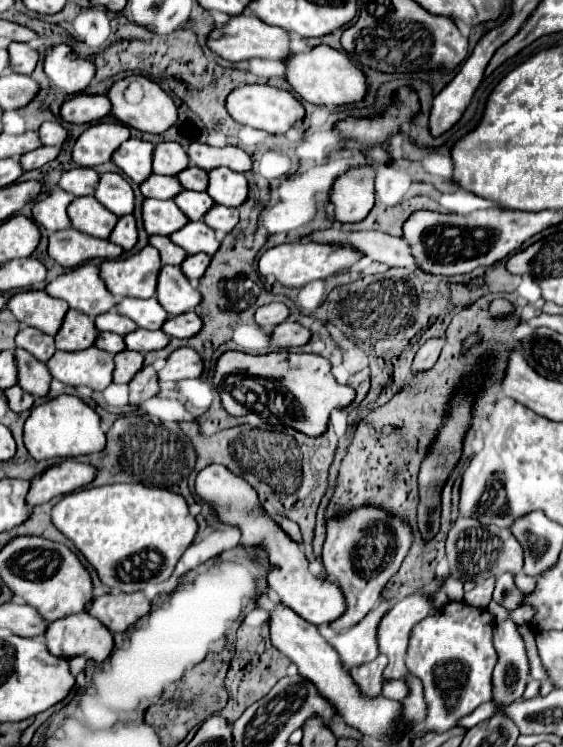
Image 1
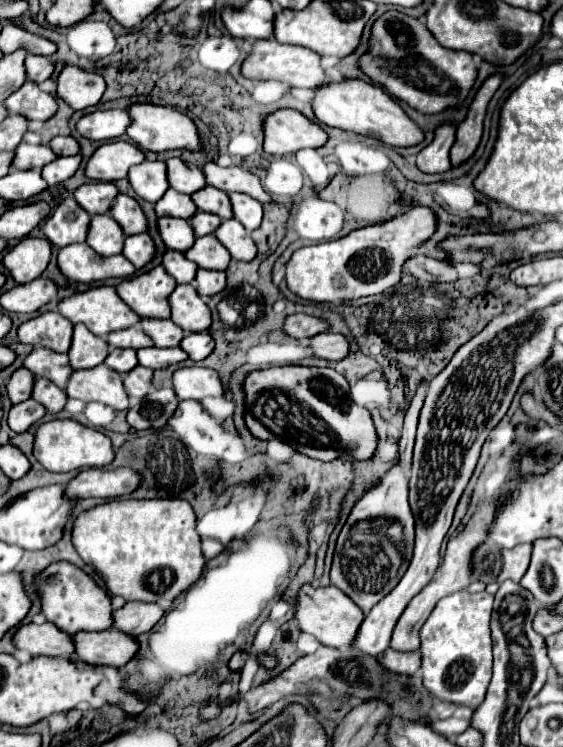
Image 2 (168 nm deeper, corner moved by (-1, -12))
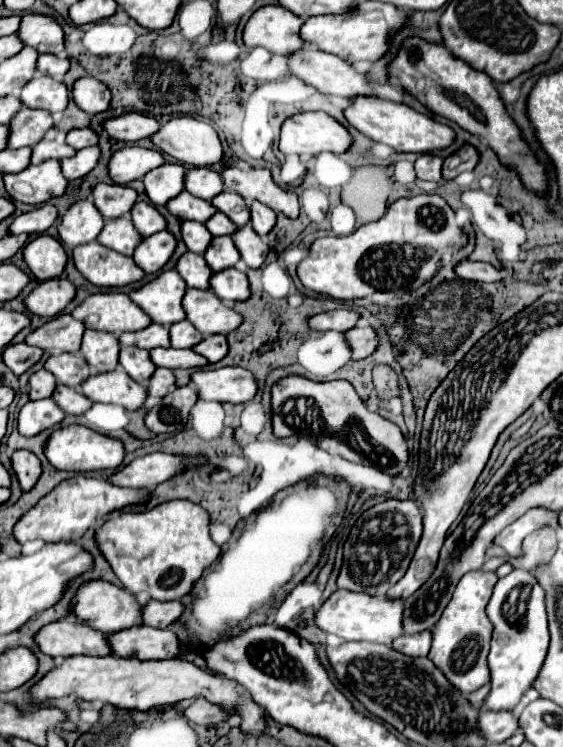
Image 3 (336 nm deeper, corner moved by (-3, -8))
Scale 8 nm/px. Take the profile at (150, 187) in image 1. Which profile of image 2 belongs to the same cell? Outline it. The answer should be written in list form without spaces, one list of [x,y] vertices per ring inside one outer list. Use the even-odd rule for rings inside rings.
[[[172,188],[156,204],[156,214],[158,216],[174,216],[174,218],[190,220],[196,212],[198,212],[198,208],[192,202],[192,198],[186,196],[186,194],[180,194],[180,192],[172,190]]]

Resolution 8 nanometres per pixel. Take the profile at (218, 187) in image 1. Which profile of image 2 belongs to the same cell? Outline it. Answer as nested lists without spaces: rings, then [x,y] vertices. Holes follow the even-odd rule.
[[[230,194],[230,202],[234,208],[234,218],[240,220],[244,224],[244,228],[248,232],[254,232],[256,228],[260,228],[262,222],[262,204],[246,194]]]

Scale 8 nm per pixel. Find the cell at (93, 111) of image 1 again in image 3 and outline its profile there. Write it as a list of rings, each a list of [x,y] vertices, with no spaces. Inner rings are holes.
[[[124,112],[120,116],[106,118],[102,128],[114,140],[136,142],[140,138],[148,138],[152,132],[158,132],[160,124],[154,118],[144,116],[140,112]]]

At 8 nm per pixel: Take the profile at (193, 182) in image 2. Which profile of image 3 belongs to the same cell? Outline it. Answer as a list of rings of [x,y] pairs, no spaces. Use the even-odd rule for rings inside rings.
[[[190,168],[184,176],[184,188],[202,200],[212,200],[212,196],[224,190],[224,184],[220,174],[210,168]]]

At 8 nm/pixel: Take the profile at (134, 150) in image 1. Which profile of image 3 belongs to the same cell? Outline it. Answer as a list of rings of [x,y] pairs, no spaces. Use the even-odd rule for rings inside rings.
[[[162,164],[144,176],[144,188],[148,198],[154,204],[166,204],[172,196],[178,196],[184,190],[184,172],[186,168],[182,164]]]

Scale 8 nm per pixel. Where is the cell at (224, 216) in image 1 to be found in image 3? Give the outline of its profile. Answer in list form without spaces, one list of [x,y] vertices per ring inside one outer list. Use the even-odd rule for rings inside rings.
[[[250,224],[238,228],[234,234],[232,234],[232,240],[242,256],[242,260],[246,262],[248,268],[260,268],[262,262],[266,260],[266,254],[268,254],[268,244],[264,242],[264,238],[260,238],[254,228]]]

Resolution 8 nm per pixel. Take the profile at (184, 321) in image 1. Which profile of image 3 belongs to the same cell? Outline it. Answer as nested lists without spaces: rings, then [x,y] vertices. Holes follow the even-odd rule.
[[[214,334],[204,338],[202,342],[198,342],[196,346],[192,346],[194,352],[202,354],[208,358],[208,362],[218,362],[226,356],[228,352],[228,344],[226,344],[226,336],[224,334]]]

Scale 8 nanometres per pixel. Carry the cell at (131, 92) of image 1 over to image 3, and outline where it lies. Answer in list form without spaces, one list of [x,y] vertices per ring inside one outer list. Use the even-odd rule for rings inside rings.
[[[192,116],[168,120],[150,140],[158,150],[188,166],[210,166],[222,158],[222,144],[216,130]]]

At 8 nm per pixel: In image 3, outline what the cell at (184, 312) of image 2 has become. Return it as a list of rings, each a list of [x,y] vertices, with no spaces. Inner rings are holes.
[[[188,288],[182,300],[182,308],[186,312],[186,320],[190,320],[204,336],[228,334],[242,322],[242,316],[224,306],[212,290]]]

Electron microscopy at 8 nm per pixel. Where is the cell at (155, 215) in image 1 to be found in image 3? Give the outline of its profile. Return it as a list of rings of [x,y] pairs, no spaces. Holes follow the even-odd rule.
[[[182,220],[180,222],[182,230],[182,240],[190,252],[204,254],[204,248],[208,248],[208,240],[212,240],[212,234],[204,228],[202,222],[192,222],[192,220]]]

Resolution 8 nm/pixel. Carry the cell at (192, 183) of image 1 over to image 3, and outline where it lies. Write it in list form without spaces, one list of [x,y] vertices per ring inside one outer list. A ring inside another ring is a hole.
[[[220,192],[218,196],[214,196],[212,200],[210,200],[210,204],[218,210],[218,212],[222,212],[222,214],[226,214],[234,224],[238,224],[238,226],[244,226],[248,220],[250,220],[250,214],[248,214],[248,206],[246,206],[246,202],[244,202],[244,198],[242,196],[238,196],[236,192]]]

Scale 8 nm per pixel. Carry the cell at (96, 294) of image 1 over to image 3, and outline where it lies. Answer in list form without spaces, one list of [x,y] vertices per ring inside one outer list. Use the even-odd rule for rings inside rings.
[[[124,292],[92,294],[72,310],[72,316],[84,324],[90,324],[92,330],[112,332],[116,336],[152,324],[146,312],[142,312]]]

